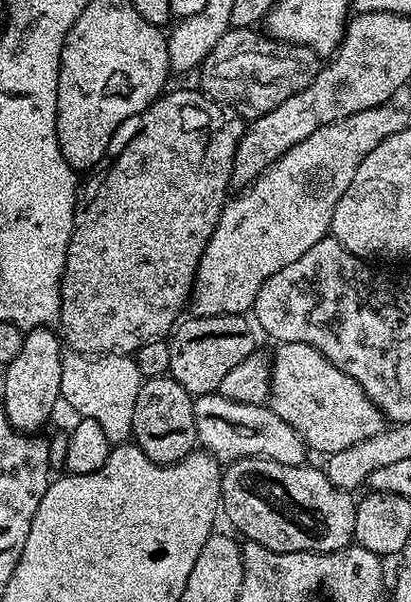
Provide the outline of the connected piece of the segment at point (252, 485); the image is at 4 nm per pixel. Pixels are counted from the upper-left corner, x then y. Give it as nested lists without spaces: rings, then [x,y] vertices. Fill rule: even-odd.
[[[251,458],[249,460],[235,460],[225,465],[222,474],[222,498],[220,501],[221,511],[226,511],[226,516],[243,532],[246,540],[256,542],[273,552],[335,552],[341,548],[351,547],[354,540],[354,527],[356,526],[356,510],[358,509],[355,497],[345,488],[337,488],[321,467],[310,468],[306,464],[288,466],[275,460],[263,460],[261,458]]]

